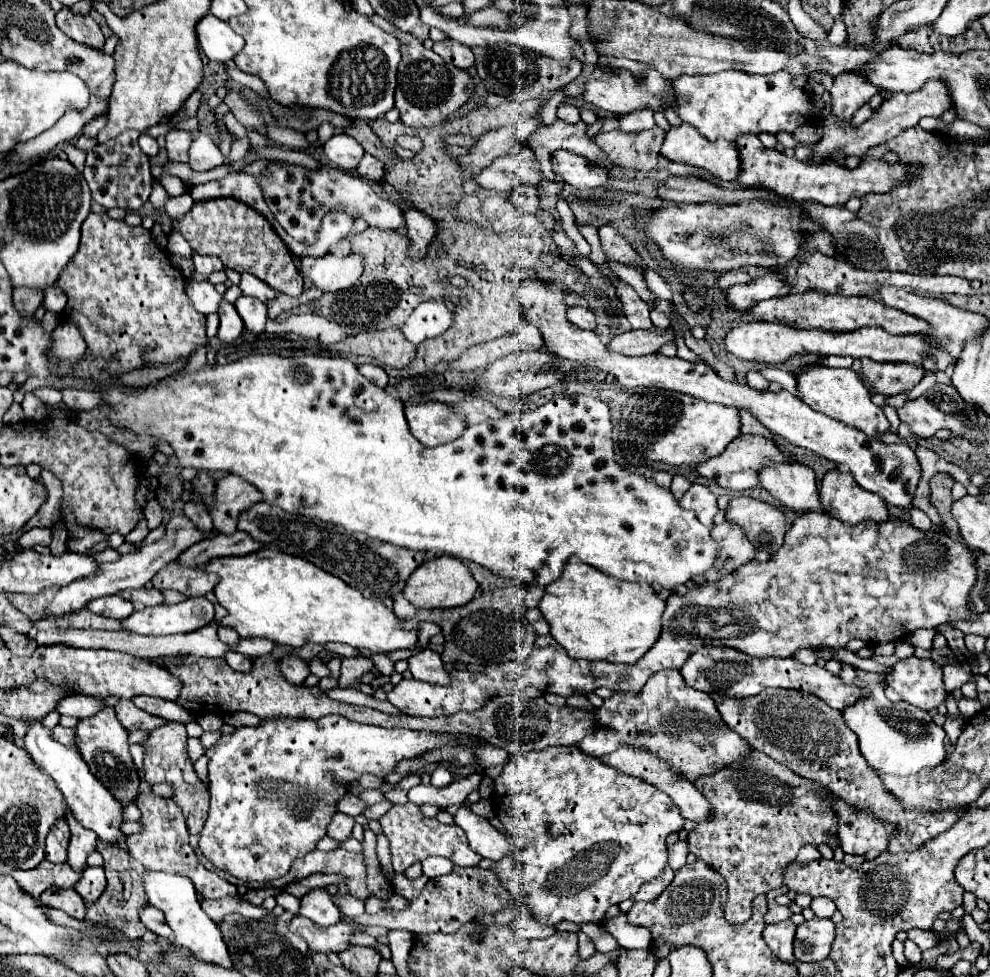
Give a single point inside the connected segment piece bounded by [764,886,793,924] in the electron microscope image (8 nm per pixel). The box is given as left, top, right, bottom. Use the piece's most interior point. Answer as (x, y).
(776, 913)

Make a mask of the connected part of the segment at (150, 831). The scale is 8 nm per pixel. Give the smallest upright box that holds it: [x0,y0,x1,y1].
[127,790,237,898]

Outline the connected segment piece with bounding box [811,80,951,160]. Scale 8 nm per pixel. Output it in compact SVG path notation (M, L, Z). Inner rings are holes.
M929 80L919 92L897 92L891 94L891 98L883 100L883 106L879 106L869 120L865 120L861 126L851 126L847 122L835 120L835 116L827 116L823 120L823 138L817 142L813 150L813 160L831 160L833 152L841 152L845 158L857 156L863 158L863 154L891 138L895 138L899 132L915 126L923 116L935 116L939 118L943 112L951 110L951 94L947 92L947 86L941 80Z

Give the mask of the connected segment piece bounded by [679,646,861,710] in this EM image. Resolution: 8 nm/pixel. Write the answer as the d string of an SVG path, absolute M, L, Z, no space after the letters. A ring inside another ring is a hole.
M721 646L699 648L697 652L693 652L689 656L689 660L681 666L679 672L687 686L691 686L695 690L703 690L707 694L727 694L731 698L749 698L749 696L759 694L759 688L771 688L771 686L773 688L793 688L793 690L801 690L801 692L819 696L831 708L843 710L843 708L851 706L861 694L861 690L857 686L843 686L837 676L831 676L825 668L821 668L817 664L805 666L793 658L755 660L735 648L721 648Z

